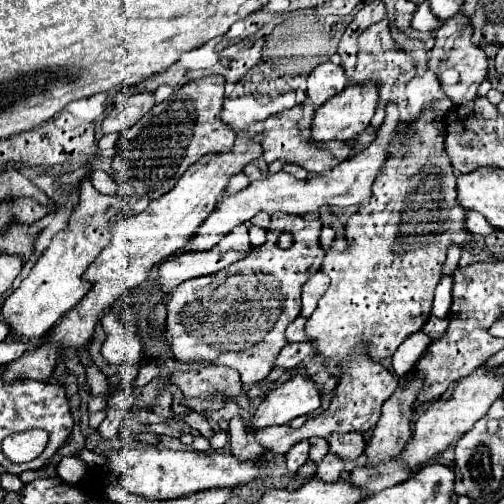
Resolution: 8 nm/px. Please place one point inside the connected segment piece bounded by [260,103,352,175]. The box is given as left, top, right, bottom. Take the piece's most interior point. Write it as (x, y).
(281, 139)

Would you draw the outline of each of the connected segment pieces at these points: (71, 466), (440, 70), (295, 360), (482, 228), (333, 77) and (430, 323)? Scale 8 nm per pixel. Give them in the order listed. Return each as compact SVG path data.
M60 459L56 463L56 475L62 479L62 481L68 481L68 483L78 483L88 471L88 465L80 459Z
M462 13L454 15L454 19L448 19L440 29L436 29L436 43L430 51L428 69L438 75L442 91L450 97L452 105L470 103L472 99L476 99L476 89L488 73L488 61L486 53L472 43L472 29Z
M288 343L280 355L274 359L274 367L284 367L284 369L296 369L304 357L312 355L312 345L310 343Z
M468 211L464 223L466 223L466 229L468 229L470 233L488 235L488 231L492 231L492 225L486 223L486 219L484 219L480 213L476 213L476 211Z
M330 61L320 63L310 75L308 75L308 89L306 95L312 99L314 105L326 103L330 97L340 93L346 87L346 75L340 65L334 65Z
M430 317L426 321L426 325L422 327L422 331L430 337L430 339L442 339L444 333L448 329L448 319L440 319L440 317Z

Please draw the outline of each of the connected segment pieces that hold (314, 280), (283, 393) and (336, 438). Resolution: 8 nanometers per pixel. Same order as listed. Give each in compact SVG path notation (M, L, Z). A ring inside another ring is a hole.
M316 271L304 285L302 289L302 317L310 317L320 301L320 297L324 295L324 287L328 287L330 281L328 281L328 275L324 271Z
M296 373L262 399L248 427L264 429L270 425L286 425L300 415L314 413L320 405L322 399L316 383L312 383L306 373Z
M330 433L326 437L326 441L330 445L330 451L334 455L338 455L340 459L344 459L344 461L356 459L364 451L364 447L366 447L366 443L364 443L360 433L344 433L344 435Z

